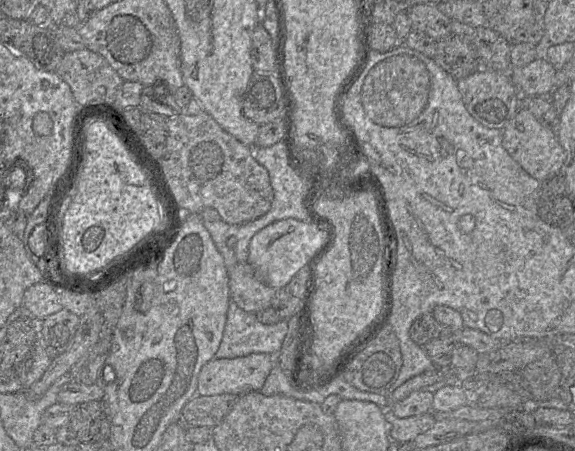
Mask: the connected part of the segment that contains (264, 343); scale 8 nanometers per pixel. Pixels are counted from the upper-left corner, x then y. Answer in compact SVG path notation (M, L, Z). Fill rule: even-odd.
M230 299L223 337L214 358L230 359L255 353L276 356L282 347L287 331L287 320L281 320L273 325L262 324L257 320L256 313L249 313L242 310Z

